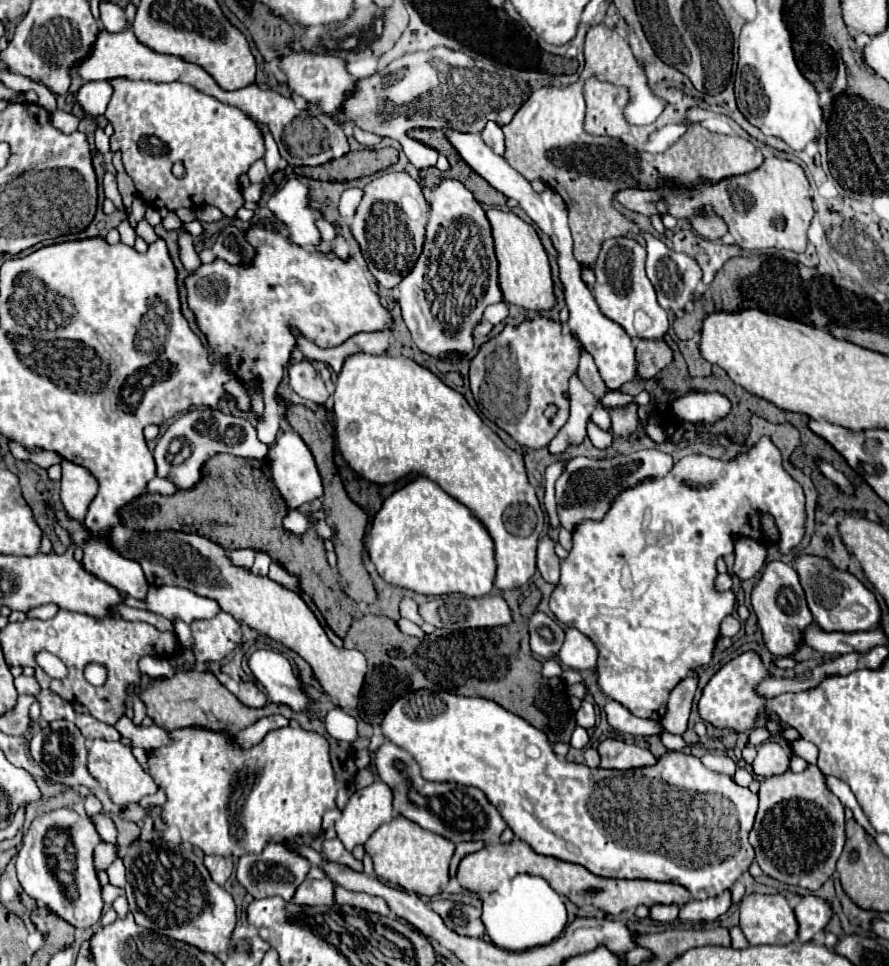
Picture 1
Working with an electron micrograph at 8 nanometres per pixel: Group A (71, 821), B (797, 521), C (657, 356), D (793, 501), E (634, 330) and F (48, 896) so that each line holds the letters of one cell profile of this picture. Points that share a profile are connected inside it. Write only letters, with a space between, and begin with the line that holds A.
A F
B D
C
E

